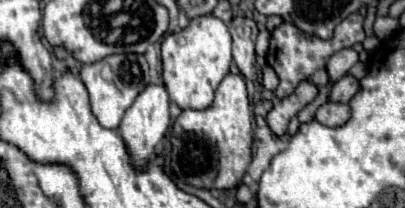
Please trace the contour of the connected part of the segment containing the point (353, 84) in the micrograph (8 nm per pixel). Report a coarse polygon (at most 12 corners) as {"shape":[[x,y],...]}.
{"shape":[[346,74],[332,86],[330,100],[348,104],[360,80]]}

